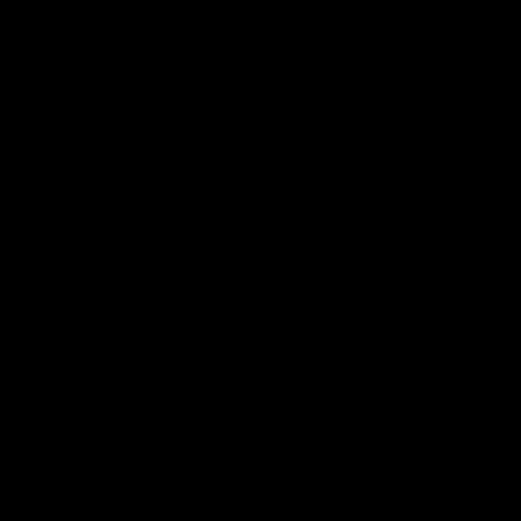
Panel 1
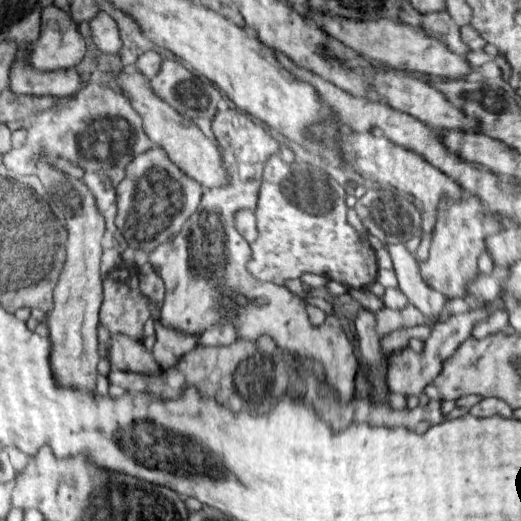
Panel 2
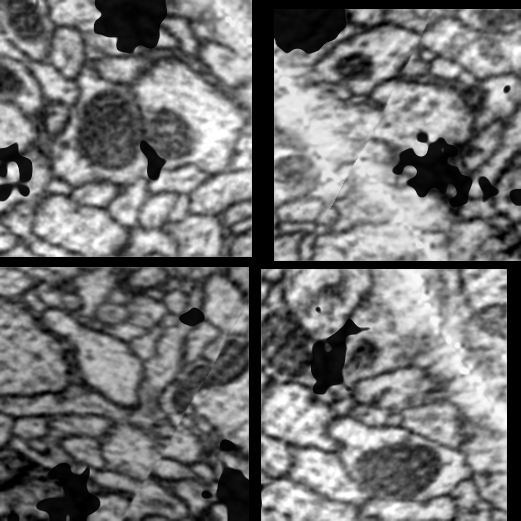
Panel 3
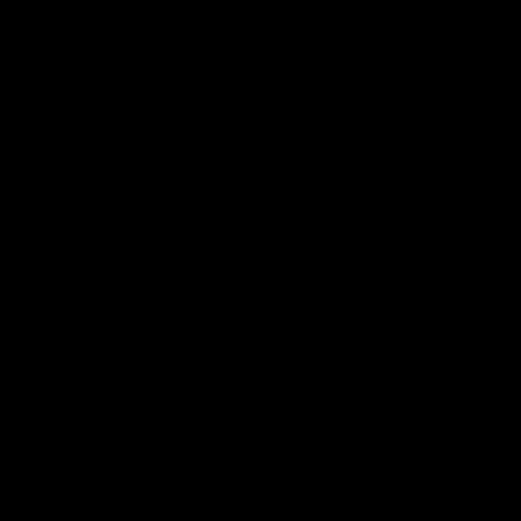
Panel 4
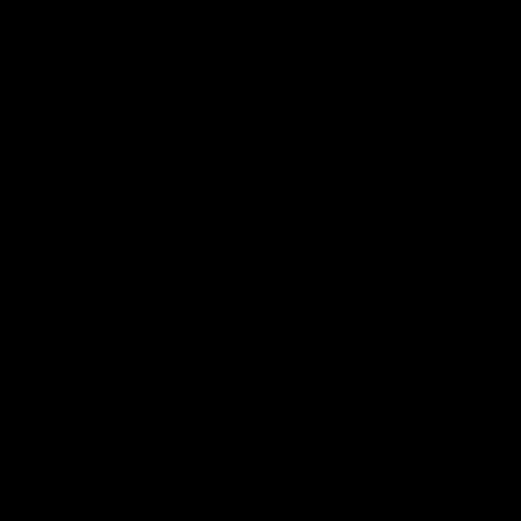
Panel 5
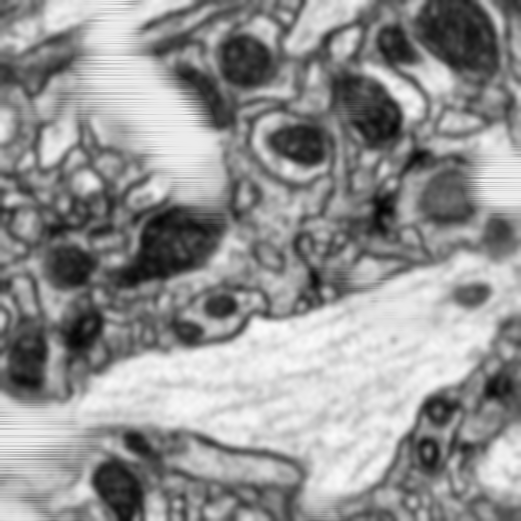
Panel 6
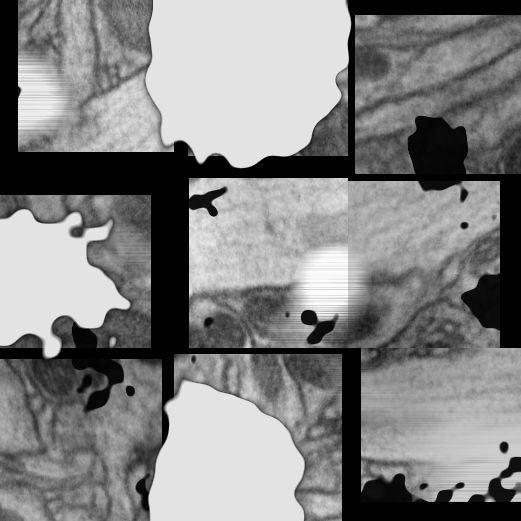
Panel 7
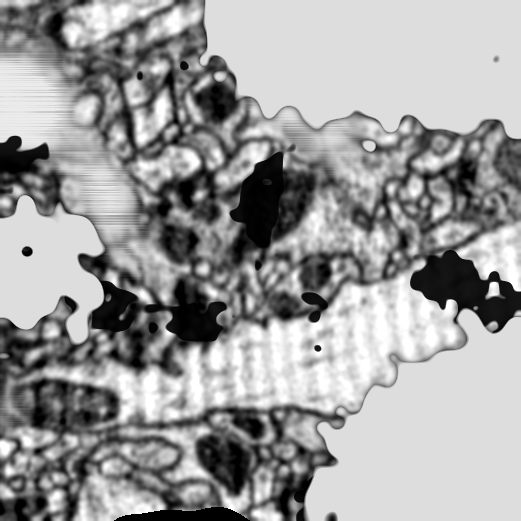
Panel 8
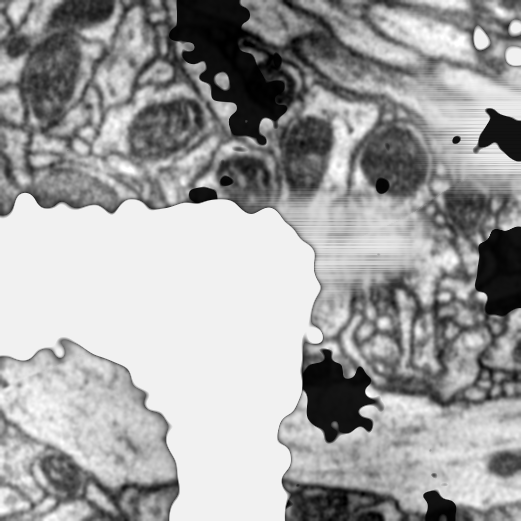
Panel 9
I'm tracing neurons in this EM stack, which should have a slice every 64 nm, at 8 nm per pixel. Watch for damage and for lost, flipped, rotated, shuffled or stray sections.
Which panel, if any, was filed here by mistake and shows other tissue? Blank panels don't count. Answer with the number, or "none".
3

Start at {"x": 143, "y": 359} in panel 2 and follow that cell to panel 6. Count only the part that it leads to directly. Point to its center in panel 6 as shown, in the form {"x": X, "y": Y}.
{"x": 370, "y": 271}

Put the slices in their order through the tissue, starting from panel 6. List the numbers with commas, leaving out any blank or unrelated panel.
6, 8, 9, 7, 2

